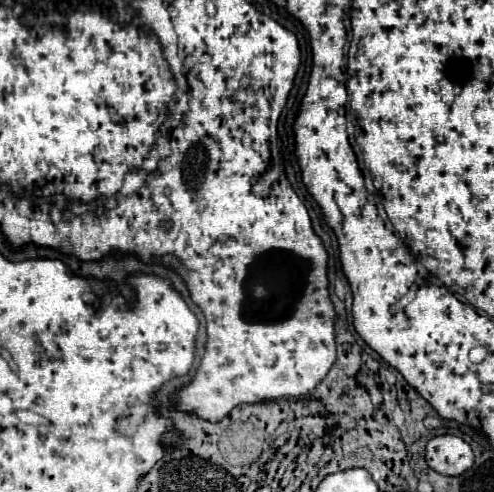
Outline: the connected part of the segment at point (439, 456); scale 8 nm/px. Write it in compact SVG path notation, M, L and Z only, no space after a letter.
M435 436L427 444L427 464L445 476L459 476L473 466L473 450L459 436Z

